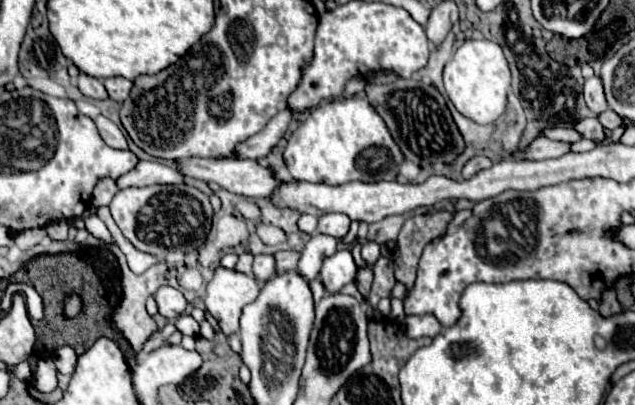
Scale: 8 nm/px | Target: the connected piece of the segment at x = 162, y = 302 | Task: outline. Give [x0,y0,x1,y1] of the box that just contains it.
[154,286,186,322]

